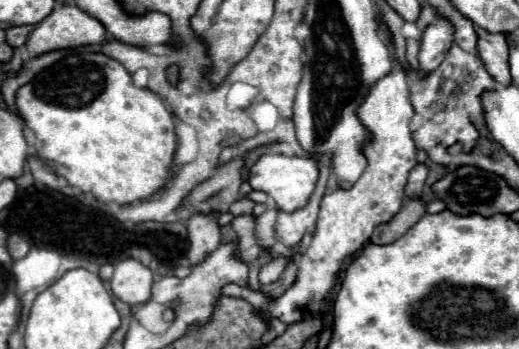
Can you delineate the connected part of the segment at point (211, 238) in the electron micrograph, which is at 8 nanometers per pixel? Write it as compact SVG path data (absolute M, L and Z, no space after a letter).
M216 213L212 215L194 215L186 223L188 239L190 239L190 251L188 259L190 265L198 265L220 245L220 227L216 223Z

